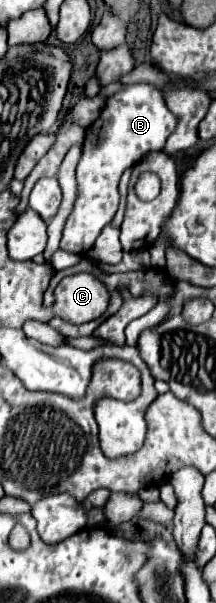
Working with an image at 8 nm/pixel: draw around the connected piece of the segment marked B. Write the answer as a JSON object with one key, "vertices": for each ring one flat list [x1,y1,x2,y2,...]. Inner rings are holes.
{"vertices":[[126,84,120,92,108,98,100,118,86,130,82,158,76,168,76,202,66,220,60,248,80,254,94,246,94,240,118,210,118,180,126,168,134,166,146,152,162,150,168,136,174,132,174,114,166,108,158,88,150,84]]}

